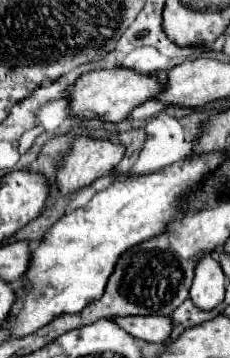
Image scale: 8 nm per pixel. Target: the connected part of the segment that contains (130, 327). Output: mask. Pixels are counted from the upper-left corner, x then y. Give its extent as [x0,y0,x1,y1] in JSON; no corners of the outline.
[115,316,171,342]

